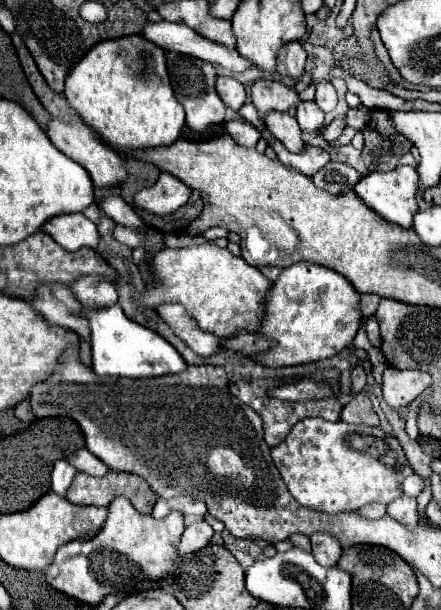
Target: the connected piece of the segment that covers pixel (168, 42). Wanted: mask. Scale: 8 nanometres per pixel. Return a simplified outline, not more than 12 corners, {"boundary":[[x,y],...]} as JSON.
{"boundary":[[186,24],[142,26],[164,50],[220,64],[234,74],[252,66],[236,50],[202,38]]}

